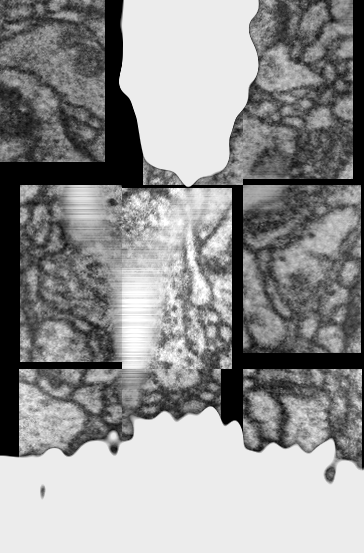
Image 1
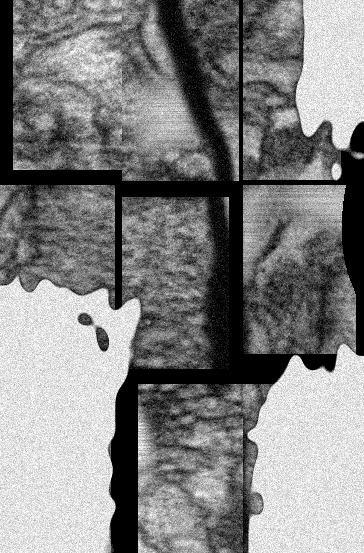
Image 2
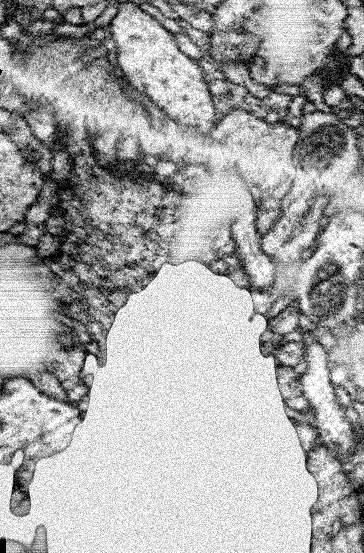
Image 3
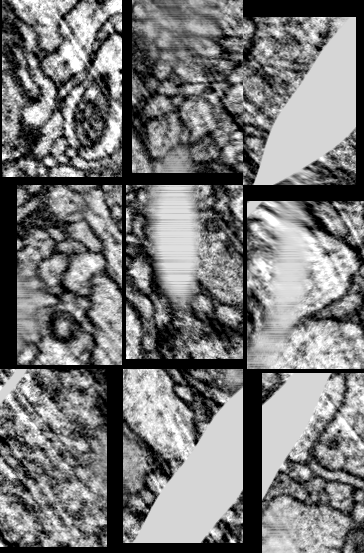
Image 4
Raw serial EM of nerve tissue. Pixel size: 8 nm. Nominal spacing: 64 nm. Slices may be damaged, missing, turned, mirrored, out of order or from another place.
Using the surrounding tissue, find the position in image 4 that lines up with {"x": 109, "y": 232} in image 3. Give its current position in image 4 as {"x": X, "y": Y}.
{"x": 300, "y": 36}

